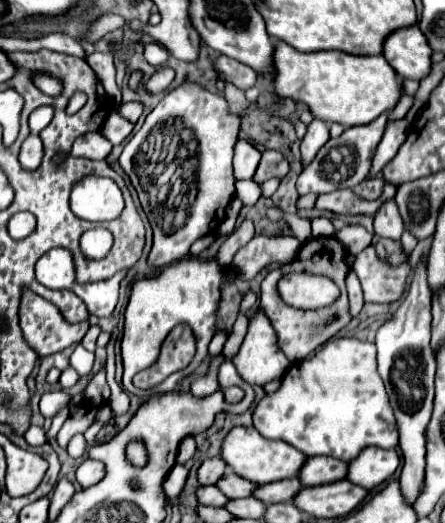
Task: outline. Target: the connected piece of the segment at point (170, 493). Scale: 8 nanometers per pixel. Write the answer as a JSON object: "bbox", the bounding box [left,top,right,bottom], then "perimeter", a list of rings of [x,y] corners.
{"bbox":[164,464,188,500],"perimeter":[[[176,464],[168,472],[168,478],[164,480],[164,492],[166,492],[168,498],[172,498],[172,500],[178,498],[178,492],[182,492],[182,486],[184,486],[186,476],[188,476],[188,470],[182,464]]]}

